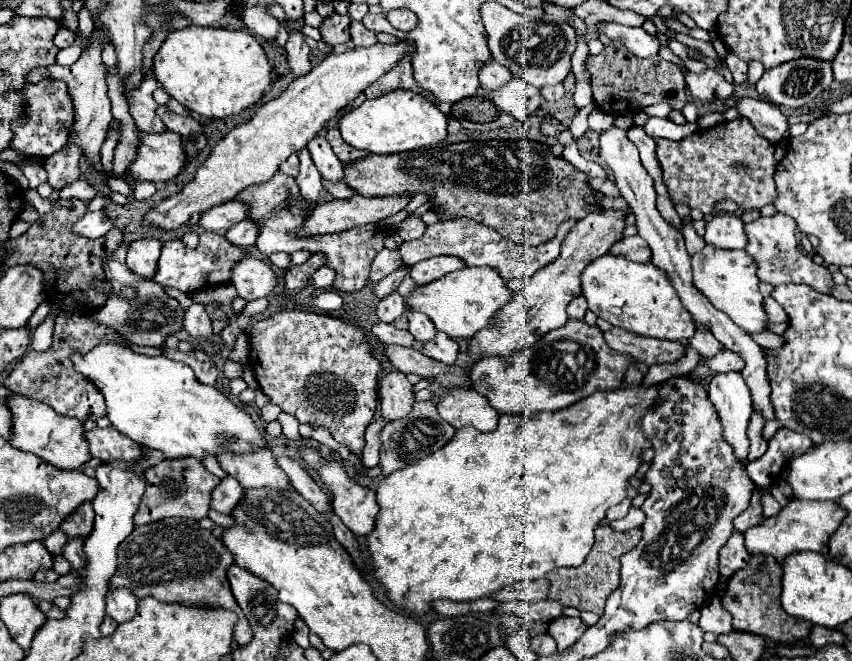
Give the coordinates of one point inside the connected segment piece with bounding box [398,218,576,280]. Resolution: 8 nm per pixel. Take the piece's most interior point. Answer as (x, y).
(478, 245)

